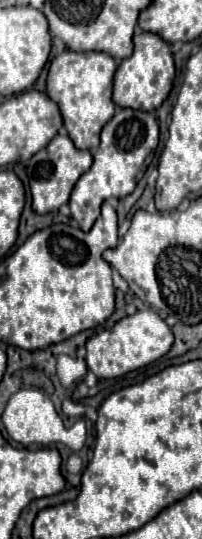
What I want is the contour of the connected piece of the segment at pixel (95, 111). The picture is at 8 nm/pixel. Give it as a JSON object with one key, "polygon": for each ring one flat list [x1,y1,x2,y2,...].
{"polygon":[[64,50,54,56,48,68,46,94,60,108,64,128,70,134,76,148,96,150,100,144,100,130,108,118,114,114,112,102,112,78,116,72,116,62,110,54,104,52,72,52]]}

